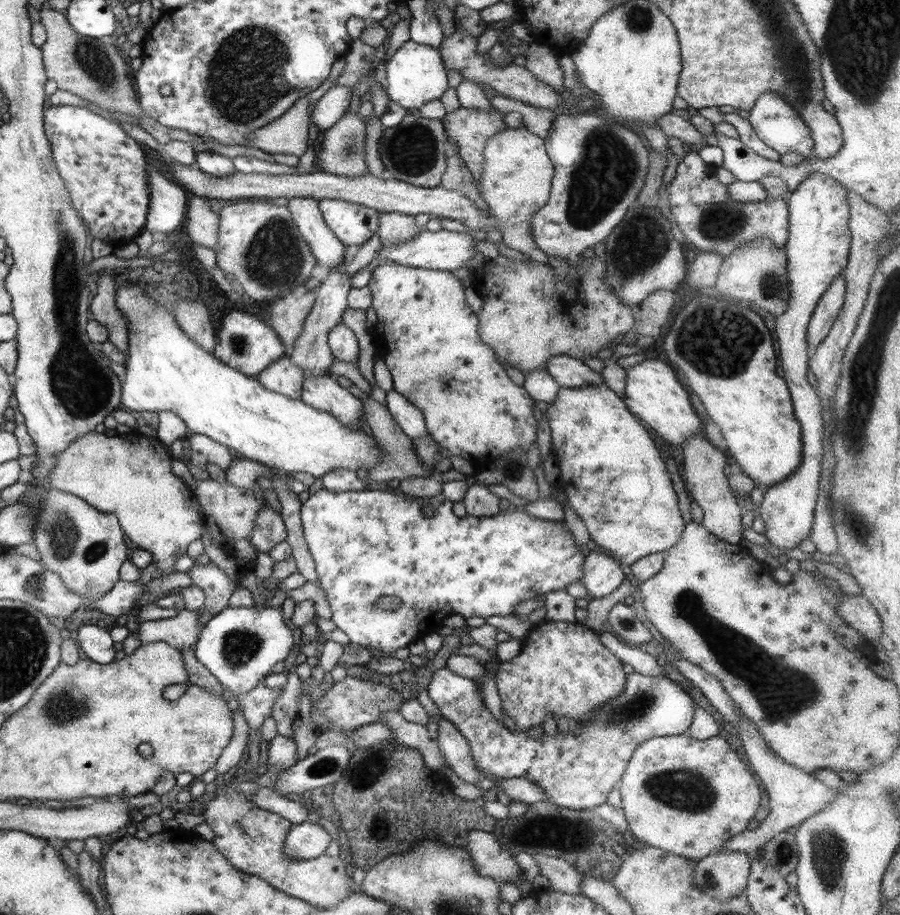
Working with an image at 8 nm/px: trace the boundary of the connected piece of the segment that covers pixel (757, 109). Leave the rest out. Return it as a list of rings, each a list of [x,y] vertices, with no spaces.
[[[769,90],[763,92],[749,110],[748,121],[758,140],[779,153],[779,156],[787,152],[797,152],[803,157],[803,161],[817,162],[813,157],[813,142],[809,128],[803,124],[803,120],[797,116],[797,112],[783,100],[783,96],[769,92]]]

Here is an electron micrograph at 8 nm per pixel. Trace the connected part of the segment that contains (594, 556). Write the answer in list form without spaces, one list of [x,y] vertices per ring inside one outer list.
[[[595,548],[584,557],[581,584],[587,590],[589,599],[601,598],[617,590],[624,579],[624,571],[612,557]]]

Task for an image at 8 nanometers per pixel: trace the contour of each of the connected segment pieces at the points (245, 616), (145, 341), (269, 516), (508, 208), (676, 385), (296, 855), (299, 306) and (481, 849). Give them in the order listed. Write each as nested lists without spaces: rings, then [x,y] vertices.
[[[225,607],[218,614],[203,626],[198,635],[197,642],[192,651],[195,658],[229,690],[229,696],[234,704],[239,695],[255,688],[255,685],[262,683],[261,680],[271,672],[271,668],[282,662],[289,654],[293,644],[293,630],[290,625],[281,617],[281,607],[255,609],[255,607]]]
[[[135,286],[116,290],[115,308],[119,309],[127,329],[128,358],[125,363],[125,377],[121,384],[121,406],[134,413],[171,411],[181,418],[188,432],[205,435],[211,440],[233,448],[240,456],[255,461],[267,468],[275,467],[287,474],[305,472],[315,479],[335,468],[355,471],[369,469],[377,463],[379,448],[375,436],[368,435],[361,428],[349,430],[337,422],[329,412],[315,410],[303,400],[293,400],[277,392],[265,390],[253,376],[245,376],[229,366],[217,362],[211,353],[205,352],[179,330],[174,315],[166,300],[154,302],[143,296]]]
[[[265,502],[261,511],[256,513],[248,537],[248,542],[257,549],[257,552],[268,554],[286,537],[286,529],[280,514]]]
[[[525,127],[505,128],[493,134],[482,149],[480,197],[487,204],[488,212],[499,222],[502,240],[507,248],[517,250],[529,259],[546,263],[547,255],[539,250],[531,237],[531,216],[537,212],[549,198],[553,164],[545,153],[545,142],[530,134]]]
[[[645,358],[639,364],[635,363],[623,371],[625,372],[623,403],[644,426],[655,430],[660,438],[671,444],[681,444],[693,434],[702,435],[704,423],[697,417],[689,403],[689,391],[677,371],[667,362]]]
[[[309,820],[293,825],[287,831],[283,854],[289,860],[309,860],[324,854],[331,837],[328,832]]]
[[[315,290],[306,291],[299,298],[287,293],[270,306],[271,328],[287,349],[293,346],[293,341],[303,329],[303,321],[315,300]]]
[[[481,830],[469,832],[464,848],[479,876],[493,878],[500,883],[510,882],[516,878],[521,879],[521,870],[517,866],[517,860],[508,850],[500,848],[490,832],[489,834]]]

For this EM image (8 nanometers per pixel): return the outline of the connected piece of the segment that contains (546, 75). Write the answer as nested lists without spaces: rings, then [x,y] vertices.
[[[532,42],[524,44],[524,68],[537,81],[543,82],[546,86],[559,90],[563,86],[563,74],[557,64],[557,55],[553,54],[548,47]]]

